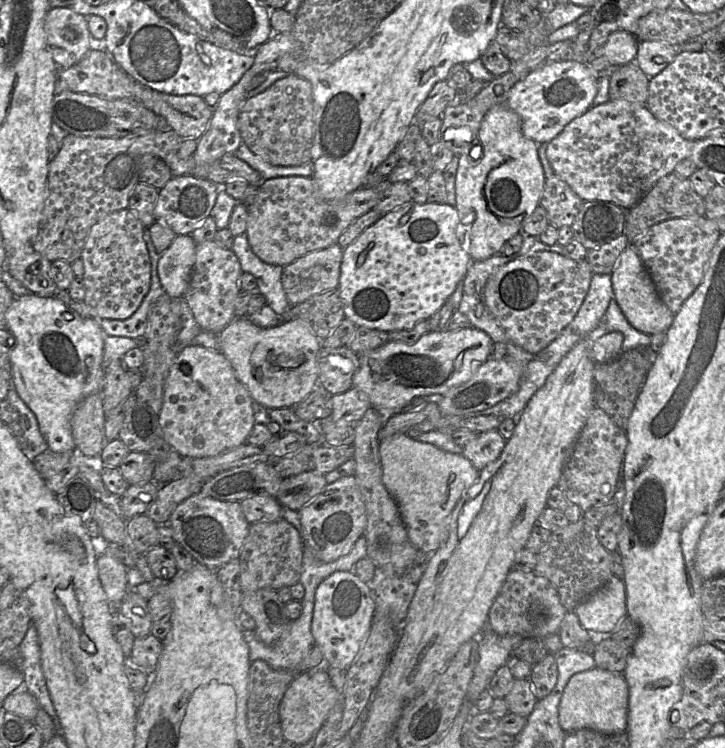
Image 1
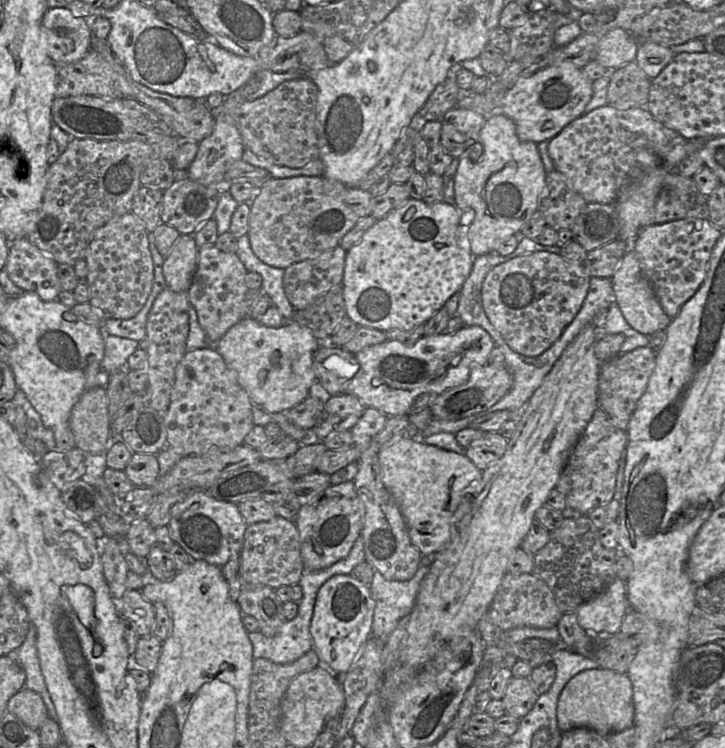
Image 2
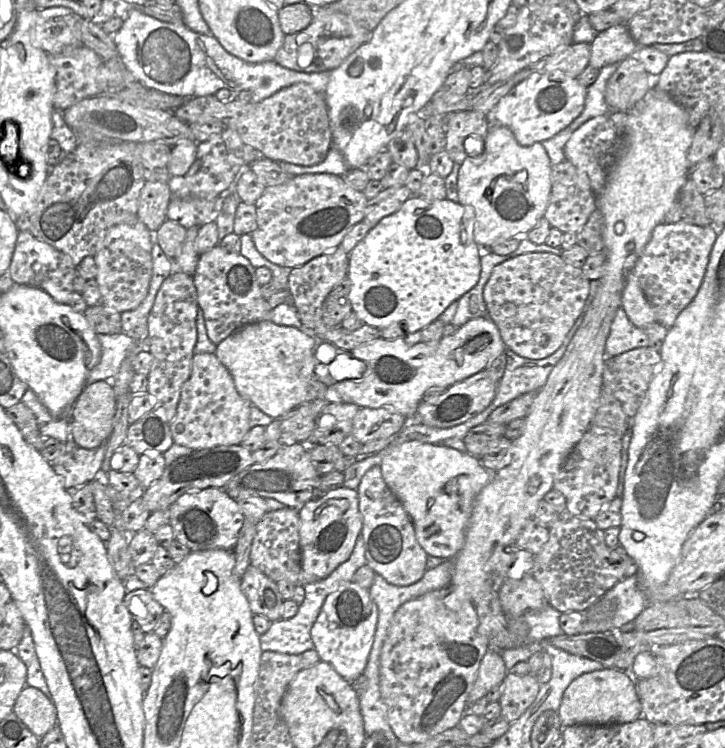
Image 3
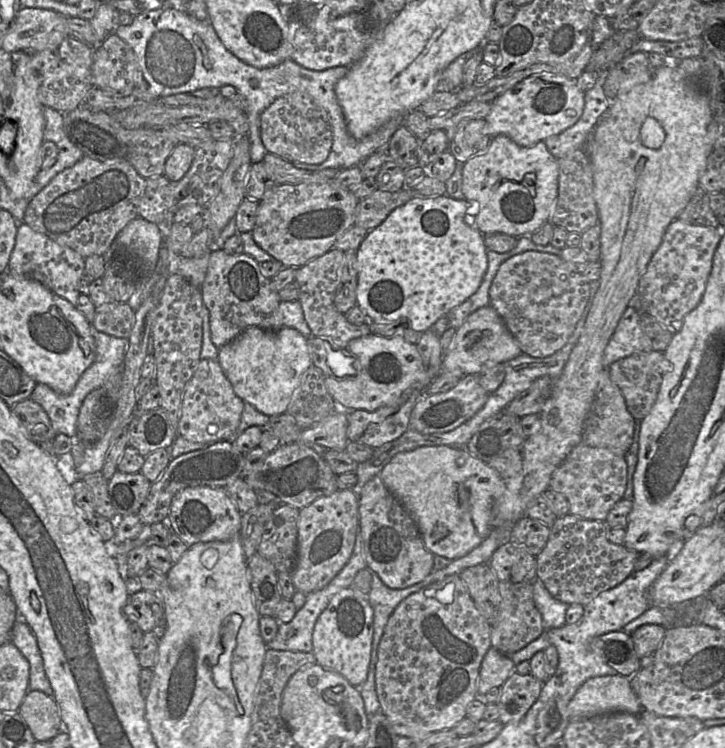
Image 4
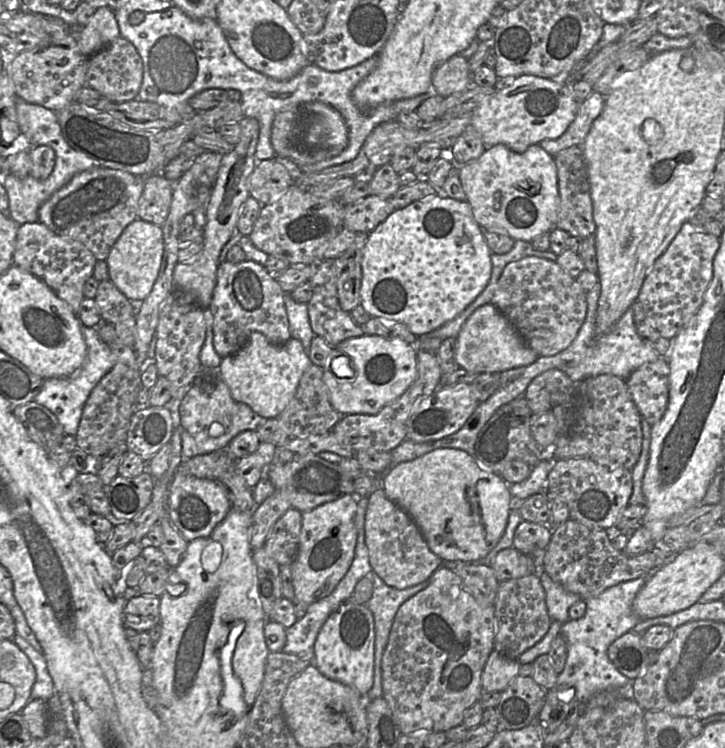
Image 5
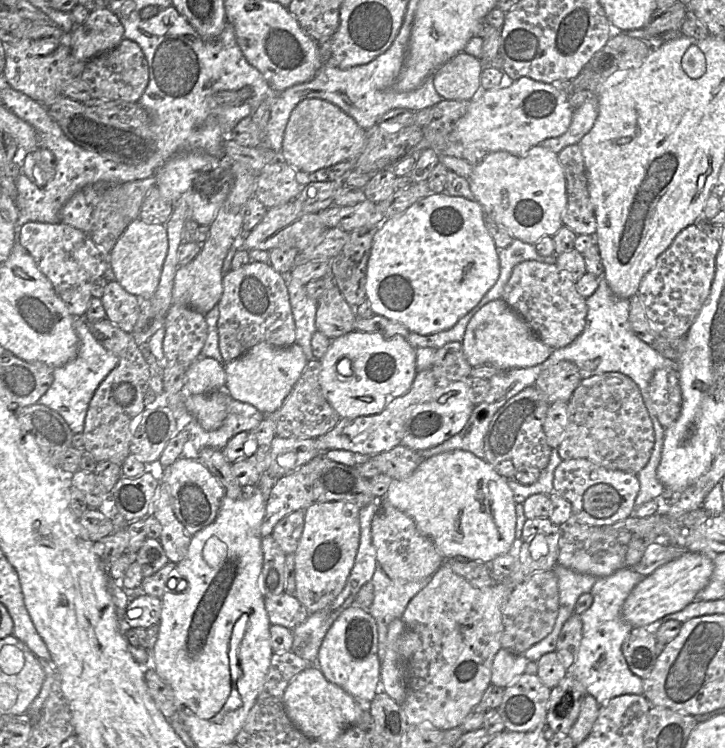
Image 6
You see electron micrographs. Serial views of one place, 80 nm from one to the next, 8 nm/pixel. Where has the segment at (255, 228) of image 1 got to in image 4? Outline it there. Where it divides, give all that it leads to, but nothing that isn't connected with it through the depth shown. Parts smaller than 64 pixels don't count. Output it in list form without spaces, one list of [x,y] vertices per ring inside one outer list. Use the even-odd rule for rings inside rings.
[[[333,181],[322,184],[275,185],[258,201],[256,221],[251,234],[255,243],[283,267],[301,267],[331,250],[337,239],[354,225],[358,202],[351,190],[334,185]]]

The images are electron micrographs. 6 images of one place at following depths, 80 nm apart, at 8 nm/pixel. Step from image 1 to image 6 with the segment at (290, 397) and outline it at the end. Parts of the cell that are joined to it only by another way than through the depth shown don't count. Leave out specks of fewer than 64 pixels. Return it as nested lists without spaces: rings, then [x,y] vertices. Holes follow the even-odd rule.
[[[260,342],[240,357],[224,364],[225,390],[233,399],[251,404],[261,413],[269,414],[281,407],[307,363],[308,359],[297,343],[275,347],[267,342]]]

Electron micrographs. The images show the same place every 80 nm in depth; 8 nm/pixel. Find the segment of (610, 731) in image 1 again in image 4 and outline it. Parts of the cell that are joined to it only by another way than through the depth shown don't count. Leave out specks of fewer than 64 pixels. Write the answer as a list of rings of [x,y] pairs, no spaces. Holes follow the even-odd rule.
[[[621,674],[588,679],[568,703],[570,719],[588,718],[608,712],[640,714],[642,706],[630,678]]]

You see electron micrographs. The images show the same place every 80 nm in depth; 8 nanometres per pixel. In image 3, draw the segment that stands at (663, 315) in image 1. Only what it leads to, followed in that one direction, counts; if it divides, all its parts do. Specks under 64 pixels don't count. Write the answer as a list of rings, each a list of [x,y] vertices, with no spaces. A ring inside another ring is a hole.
[[[633,270],[629,271],[625,277],[621,307],[629,320],[638,328],[644,330],[656,322],[654,308],[645,296]]]

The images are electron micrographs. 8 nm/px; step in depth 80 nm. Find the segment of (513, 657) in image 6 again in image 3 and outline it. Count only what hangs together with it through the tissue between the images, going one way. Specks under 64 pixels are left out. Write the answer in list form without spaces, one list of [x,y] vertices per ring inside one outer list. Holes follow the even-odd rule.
[[[489,649],[480,663],[476,679],[467,699],[467,707],[486,696],[494,686],[502,683],[507,673],[508,670],[501,651]]]

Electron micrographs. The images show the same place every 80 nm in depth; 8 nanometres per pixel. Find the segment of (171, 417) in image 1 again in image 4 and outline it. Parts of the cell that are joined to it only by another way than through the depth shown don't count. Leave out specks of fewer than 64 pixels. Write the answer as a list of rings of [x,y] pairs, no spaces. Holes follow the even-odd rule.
[[[201,359],[183,392],[178,433],[188,441],[212,444],[233,441],[240,423],[244,401],[236,395],[217,359]]]

